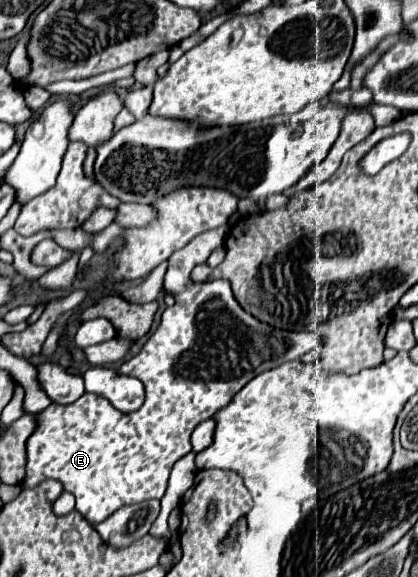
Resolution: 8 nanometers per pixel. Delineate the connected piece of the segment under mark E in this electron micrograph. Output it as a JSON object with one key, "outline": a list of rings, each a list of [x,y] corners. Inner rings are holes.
{"outline":[[[226,224],[216,230],[204,232],[196,236],[188,246],[174,252],[168,260],[164,288],[176,290],[176,294],[178,290],[184,292],[176,296],[176,304],[172,308],[164,310],[160,326],[148,338],[140,354],[124,362],[118,370],[118,374],[134,376],[144,384],[146,400],[140,410],[124,414],[100,394],[87,392],[74,404],[50,404],[44,412],[38,414],[38,428],[28,438],[28,464],[26,478],[22,482],[24,488],[32,488],[34,484],[40,484],[48,478],[62,482],[64,490],[74,494],[76,510],[92,526],[100,524],[122,506],[144,502],[150,498],[162,500],[168,486],[170,470],[174,462],[178,462],[178,458],[186,456],[192,450],[190,434],[200,422],[212,418],[220,408],[228,406],[234,394],[240,392],[244,384],[248,384],[254,376],[272,370],[288,360],[296,360],[318,346],[320,338],[316,332],[286,332],[258,322],[236,302],[232,288],[226,280],[212,280],[204,284],[190,282],[190,270],[205,263],[214,248],[225,244],[230,229],[229,224]],[[272,340],[278,342],[278,348],[272,348]]]}

